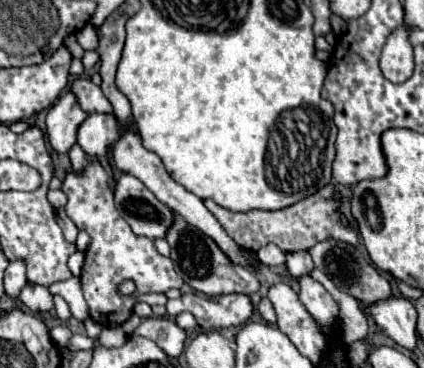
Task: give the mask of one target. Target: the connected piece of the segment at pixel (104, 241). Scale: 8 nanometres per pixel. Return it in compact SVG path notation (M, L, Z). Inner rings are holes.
M90 163L82 173L70 171L62 183L62 191L68 197L66 213L78 229L84 229L92 241L86 249L86 261L82 267L82 291L90 307L90 317L102 327L122 325L130 315L138 295L164 293L166 289L180 289L184 284L181 275L174 271L170 257L162 257L152 239L136 237L130 225L118 215L114 207L108 175L100 163ZM130 279L136 285L134 295L118 295L118 285Z

